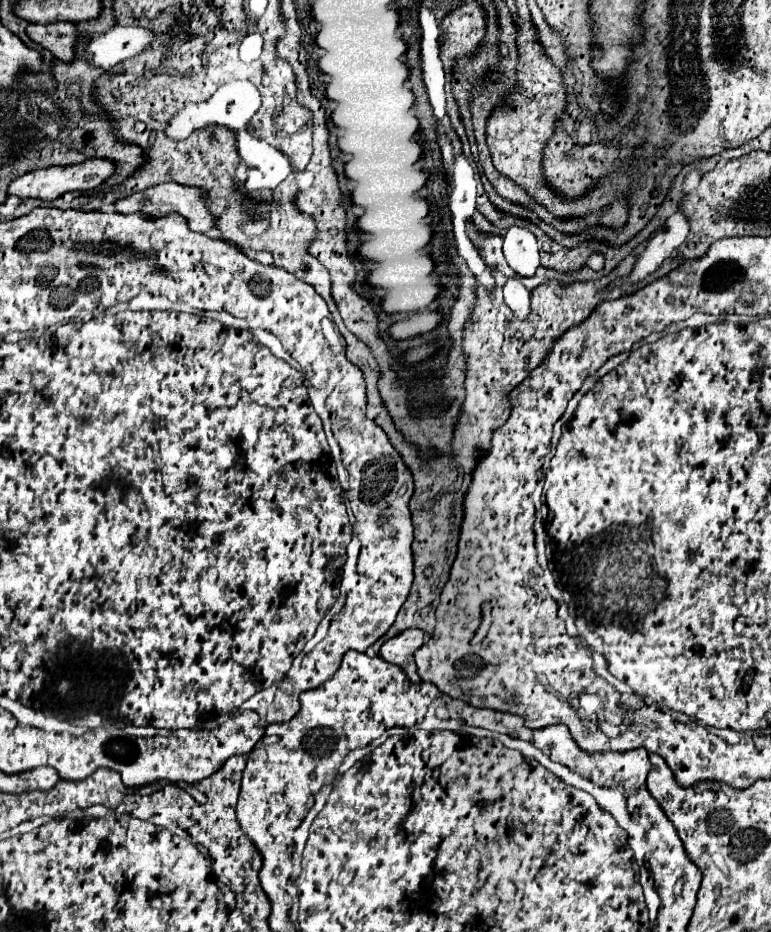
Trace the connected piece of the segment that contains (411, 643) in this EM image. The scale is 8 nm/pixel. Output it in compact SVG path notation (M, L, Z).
M406 630L392 640L384 642L378 656L390 664L396 664L402 668L402 672L408 676L410 682L420 682L420 676L416 672L414 664L414 652L424 644L424 632L422 630Z

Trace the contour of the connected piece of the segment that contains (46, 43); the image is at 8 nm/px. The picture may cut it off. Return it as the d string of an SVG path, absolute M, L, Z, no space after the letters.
M56 22L56 24L28 24L26 34L40 44L42 48L50 50L54 58L68 62L74 56L74 42L78 38L76 24L70 22Z

